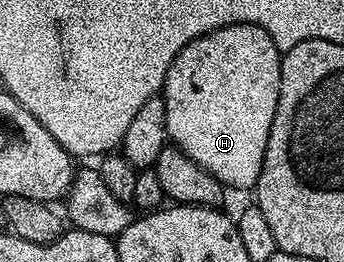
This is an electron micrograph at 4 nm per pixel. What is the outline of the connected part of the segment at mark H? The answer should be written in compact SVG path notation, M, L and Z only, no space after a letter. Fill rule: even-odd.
M226 25L222 29L204 34L203 37L197 37L195 41L189 41L178 52L176 59L172 59L172 67L168 67L168 75L164 79L160 94L164 99L164 107L168 115L168 138L172 145L180 151L184 151L184 155L188 155L188 159L192 159L192 163L204 167L204 171L211 173L222 186L230 188L231 185L234 189L253 190L257 186L258 176L262 170L264 151L268 147L268 135L272 131L272 119L276 115L276 103L280 95L281 70L282 54L279 53L276 43L272 43L268 31L255 25Z

